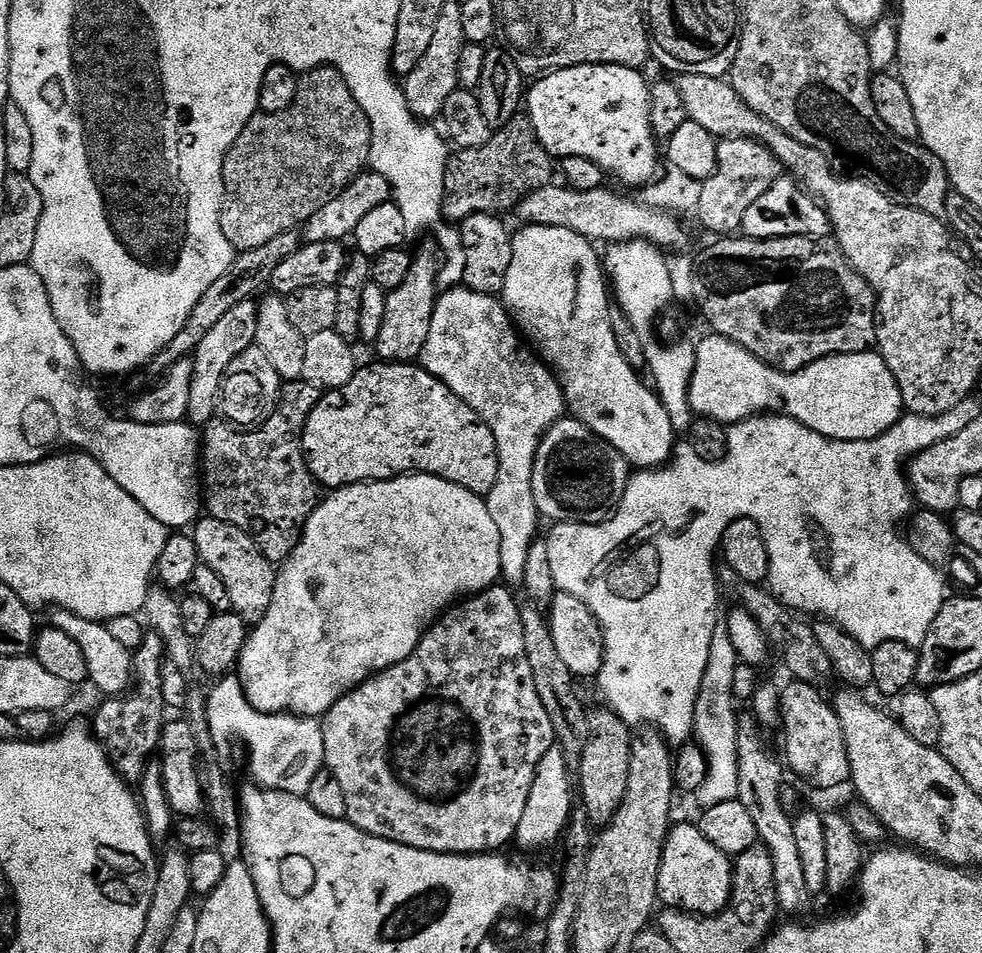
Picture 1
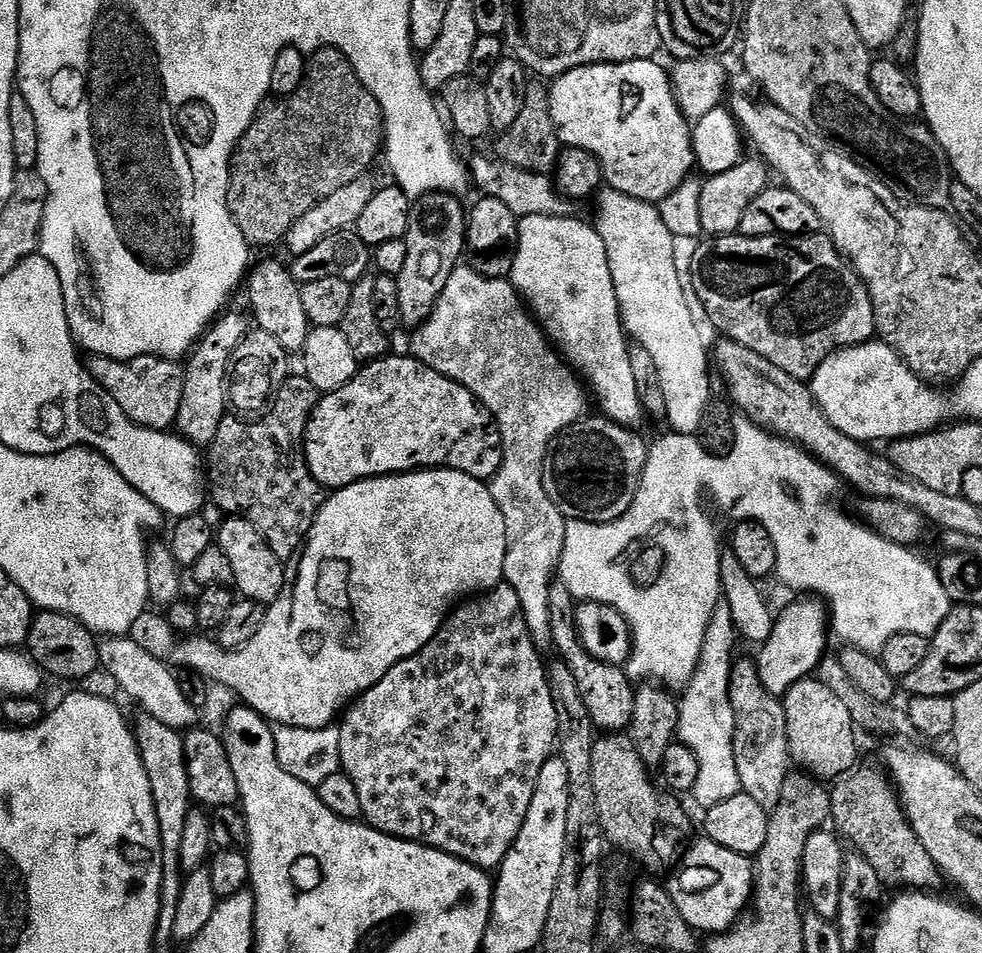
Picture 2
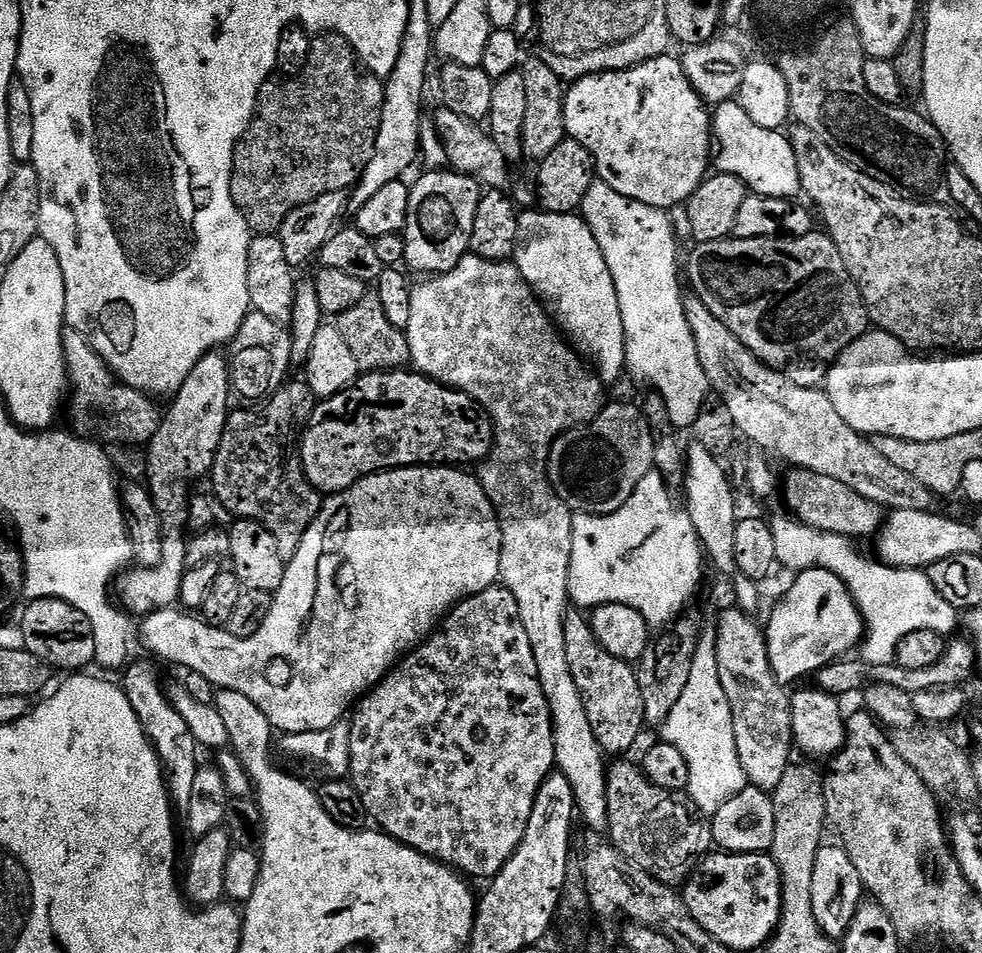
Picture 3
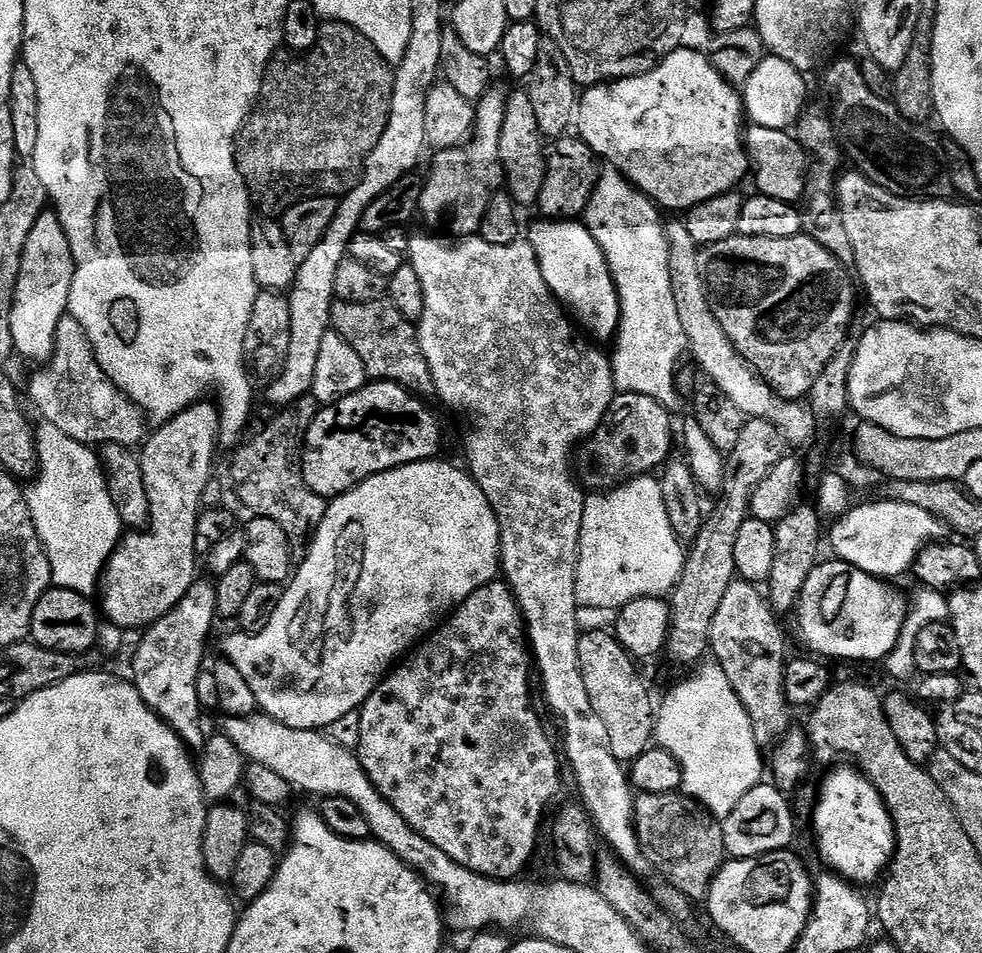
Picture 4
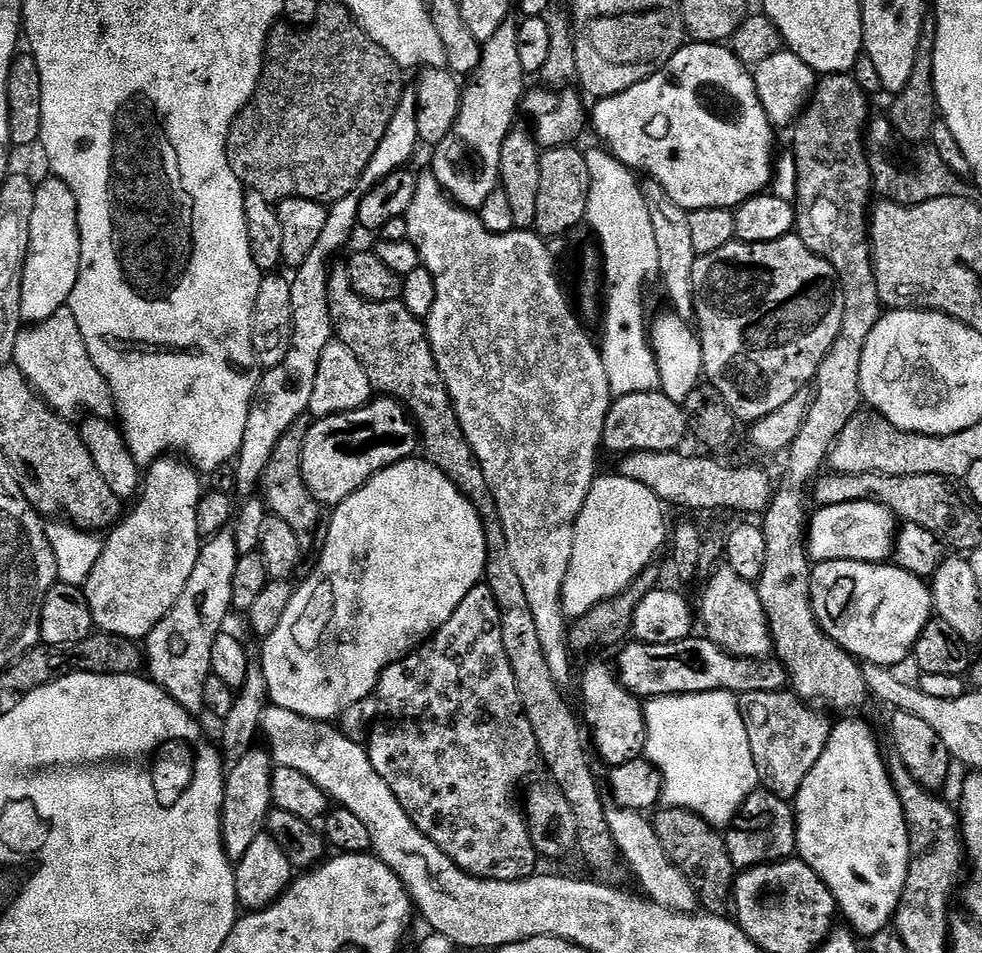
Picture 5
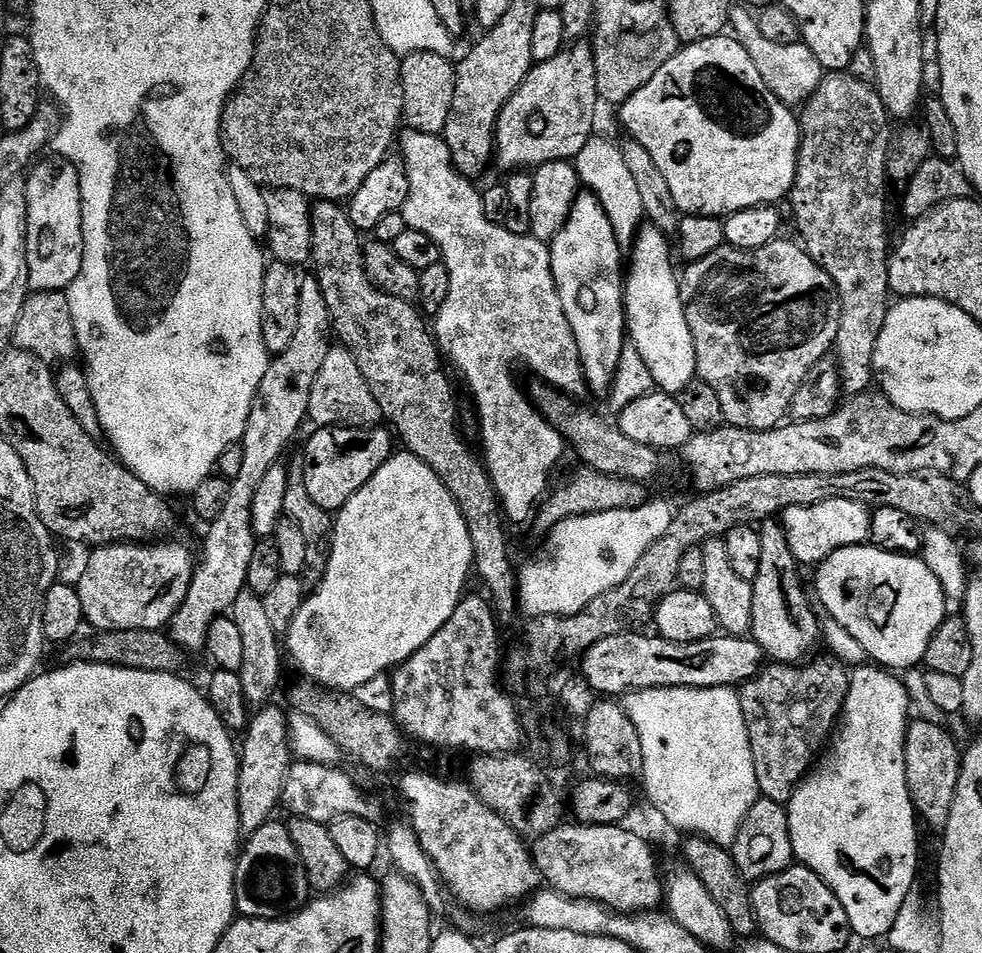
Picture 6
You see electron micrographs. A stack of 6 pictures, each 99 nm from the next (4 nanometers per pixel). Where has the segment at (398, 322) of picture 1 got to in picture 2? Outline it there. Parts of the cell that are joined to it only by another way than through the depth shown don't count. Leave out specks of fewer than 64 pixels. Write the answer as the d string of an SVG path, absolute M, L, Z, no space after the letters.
M431 192L413 203L410 226L404 235L406 264L395 276L398 292L400 324L415 330L425 324L446 286L452 272L461 263L460 255L466 252L468 218L466 208L459 204L455 195L446 192Z

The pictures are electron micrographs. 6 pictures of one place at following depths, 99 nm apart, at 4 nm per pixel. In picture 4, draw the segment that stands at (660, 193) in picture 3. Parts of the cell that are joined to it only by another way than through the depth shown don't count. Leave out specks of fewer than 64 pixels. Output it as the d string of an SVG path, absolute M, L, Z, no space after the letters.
M687 46L677 48L658 67L650 69L646 74L631 76L628 80L614 80L606 84L593 84L585 87L578 100L578 128L579 124L579 139L583 140L584 145L592 151L593 156L599 158L603 163L605 160L612 167L609 169L619 173L633 188L643 192L653 204L661 209L682 208L682 210L689 210L696 204L714 199L715 196L731 193L736 188L735 184L739 182L740 175L746 172L745 165L742 163L742 133L746 128L746 111L741 93L713 67L705 53L703 56L702 53L695 52L694 49L687 48Z

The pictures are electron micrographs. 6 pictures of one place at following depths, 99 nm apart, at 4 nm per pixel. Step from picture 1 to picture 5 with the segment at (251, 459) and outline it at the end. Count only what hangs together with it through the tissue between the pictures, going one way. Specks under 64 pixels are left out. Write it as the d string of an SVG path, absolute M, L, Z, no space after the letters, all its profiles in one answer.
M305 414L298 418L298 422L294 422L294 426L290 426L290 430L286 430L286 434L282 434L282 442L278 442L278 446L274 450L274 454L270 458L270 466L266 466L264 478L262 481L262 499L268 505L269 513L273 516L280 516L282 522L290 525L298 534L298 546L301 553L308 554L312 547L315 549L318 544L318 536L316 540L316 531L321 531L322 520L320 524L320 512L322 506L317 500L304 498L300 508L292 508L288 512L288 508L284 505L284 499L292 500L295 496L304 496L308 491L306 482L302 478L302 446L306 442L306 434L312 429L314 420L311 415Z

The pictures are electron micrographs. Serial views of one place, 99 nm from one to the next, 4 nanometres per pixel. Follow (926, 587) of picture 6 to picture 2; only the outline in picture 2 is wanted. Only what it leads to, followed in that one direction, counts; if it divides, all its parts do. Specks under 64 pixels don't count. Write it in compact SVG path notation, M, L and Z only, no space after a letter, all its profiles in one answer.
M798 598L777 615L770 638L759 649L756 669L767 692L782 698L796 681L809 677L827 653L826 634L830 616L823 601L816 598Z

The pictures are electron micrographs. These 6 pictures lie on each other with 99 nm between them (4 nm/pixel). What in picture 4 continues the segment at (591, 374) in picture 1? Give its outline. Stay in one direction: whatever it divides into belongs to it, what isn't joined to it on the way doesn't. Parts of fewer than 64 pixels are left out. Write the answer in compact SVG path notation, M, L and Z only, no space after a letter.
M540 218L537 221L537 224L526 228L526 243L534 250L542 278L546 278L546 286L560 301L569 317L593 341L611 341L619 327L620 300L598 242L594 242L588 229L576 220Z

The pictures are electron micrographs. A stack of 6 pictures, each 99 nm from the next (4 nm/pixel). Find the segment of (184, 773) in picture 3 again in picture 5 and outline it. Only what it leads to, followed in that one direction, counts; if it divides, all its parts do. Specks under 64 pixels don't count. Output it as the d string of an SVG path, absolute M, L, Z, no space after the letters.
M225 530L217 536L209 536L203 541L198 562L194 562L194 571L186 581L186 590L174 602L170 614L150 630L142 651L146 657L146 672L151 683L158 685L171 700L178 702L186 711L193 714L203 713L206 680L212 675L212 655L214 654L214 638L225 627L224 619L232 612L232 595L234 594L234 566L238 566L242 553L236 545L235 531Z

